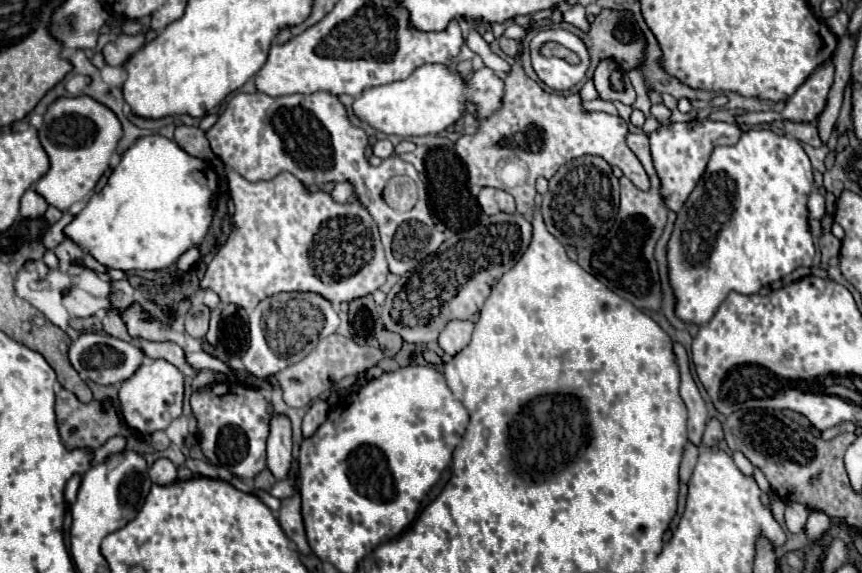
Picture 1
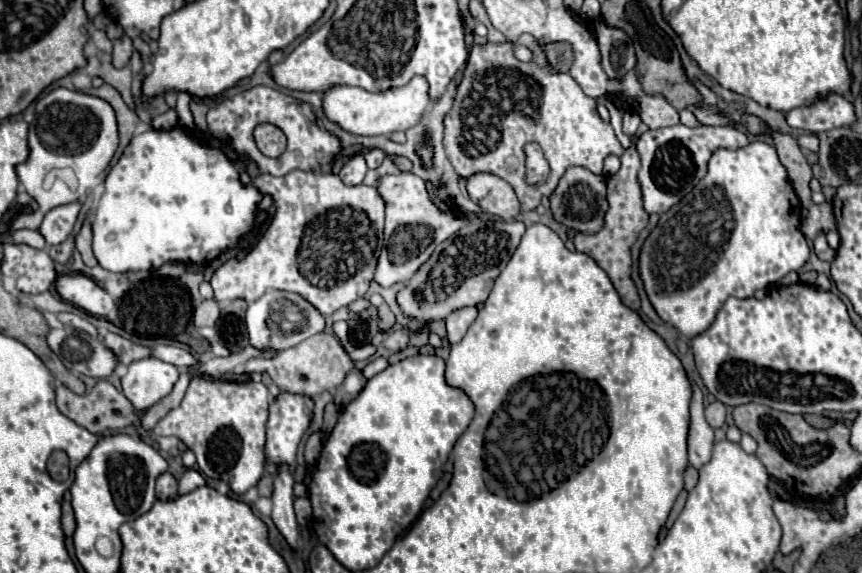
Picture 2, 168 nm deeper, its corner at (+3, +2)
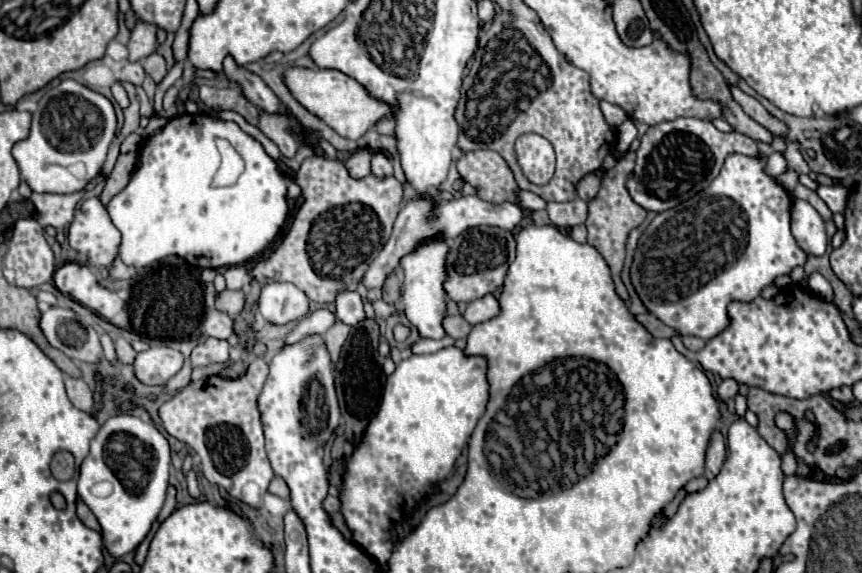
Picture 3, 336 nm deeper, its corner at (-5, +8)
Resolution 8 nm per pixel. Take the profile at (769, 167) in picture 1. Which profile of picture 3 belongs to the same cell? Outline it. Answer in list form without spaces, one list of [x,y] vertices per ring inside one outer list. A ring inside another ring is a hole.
[[[730,155],[708,189],[690,199],[690,205],[658,213],[638,239],[630,267],[632,285],[648,313],[682,337],[692,335],[708,341],[720,335],[730,325],[726,307],[732,301],[754,301],[776,277],[788,275],[794,267],[806,263],[808,255],[796,245],[790,233],[792,199],[776,179],[766,177],[762,165],[764,161],[756,157]]]

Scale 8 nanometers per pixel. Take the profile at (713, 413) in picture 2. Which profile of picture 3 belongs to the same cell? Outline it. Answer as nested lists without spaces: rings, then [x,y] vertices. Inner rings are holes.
[[[724,379],[724,381],[720,383],[720,387],[718,387],[718,395],[720,395],[720,399],[722,399],[722,401],[728,401],[728,399],[736,397],[738,387],[740,387],[740,385],[738,385],[736,379]]]

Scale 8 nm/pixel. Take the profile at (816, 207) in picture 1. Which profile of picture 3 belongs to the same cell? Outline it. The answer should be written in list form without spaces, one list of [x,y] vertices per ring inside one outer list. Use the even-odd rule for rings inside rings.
[[[842,185],[818,186],[818,195],[828,203],[828,207],[833,214],[838,213],[838,211],[844,211],[844,205],[846,205],[846,189]]]

